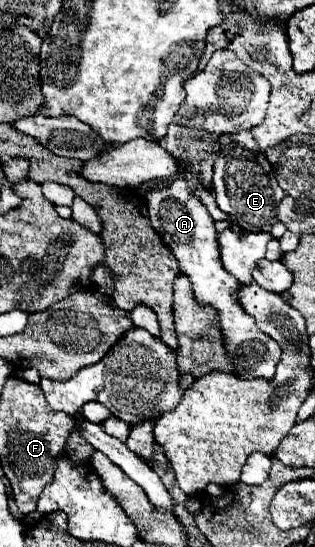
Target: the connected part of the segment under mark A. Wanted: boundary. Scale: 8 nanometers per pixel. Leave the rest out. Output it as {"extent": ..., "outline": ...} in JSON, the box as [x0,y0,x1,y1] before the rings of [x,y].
{"extent":[146,179,282,381],"outline":[[[182,179],[174,181],[168,189],[156,189],[146,193],[146,203],[148,203],[150,225],[176,257],[180,273],[190,279],[194,299],[198,301],[198,305],[216,309],[222,341],[234,365],[234,373],[244,379],[270,381],[274,377],[276,365],[280,363],[282,347],[272,337],[256,329],[256,323],[252,321],[252,317],[248,317],[244,309],[240,309],[240,303],[236,301],[238,281],[226,269],[222,269],[222,261],[218,253],[218,233],[214,229],[214,221],[206,211],[206,207],[198,201],[194,193],[188,191],[186,181]]]}

